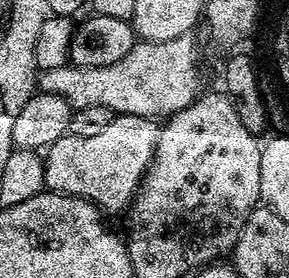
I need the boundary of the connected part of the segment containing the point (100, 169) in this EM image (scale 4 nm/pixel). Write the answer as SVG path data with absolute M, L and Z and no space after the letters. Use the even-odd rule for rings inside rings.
M116 115L110 125L106 125L106 130L94 137L78 137L71 133L61 135L58 141L47 148L43 156L45 188L58 191L62 195L77 195L79 199L88 199L104 213L120 211L123 207L125 210L135 199L136 190L140 188L140 181L144 178L156 150L158 127L154 124L152 119L143 119L137 115Z

